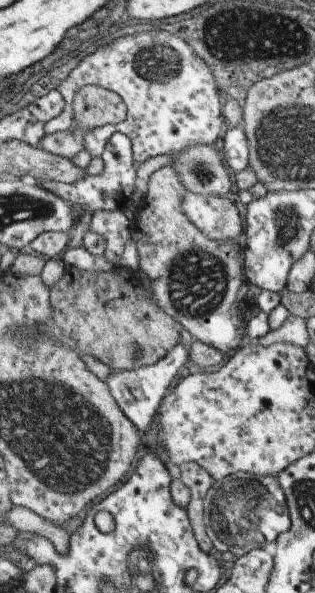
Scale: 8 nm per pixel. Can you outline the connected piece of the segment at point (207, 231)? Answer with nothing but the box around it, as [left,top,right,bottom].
[182,191,244,241]

